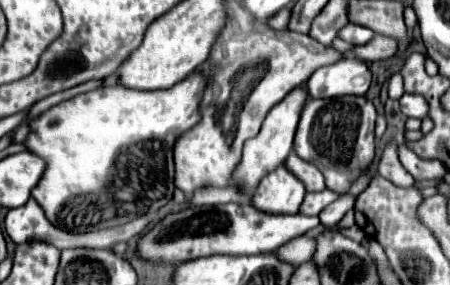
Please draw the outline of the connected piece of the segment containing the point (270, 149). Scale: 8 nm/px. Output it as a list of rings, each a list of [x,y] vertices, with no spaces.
[[[304,85],[292,89],[280,103],[276,103],[270,109],[270,113],[266,115],[266,119],[262,123],[260,133],[244,143],[242,161],[238,163],[238,167],[232,175],[244,191],[250,193],[268,171],[274,171],[288,157],[288,153],[292,151],[292,141],[294,141],[294,133],[296,133],[296,127],[298,127],[298,121],[300,121],[300,113],[302,113],[304,103],[308,99],[310,99],[310,95],[308,95],[308,89]]]

